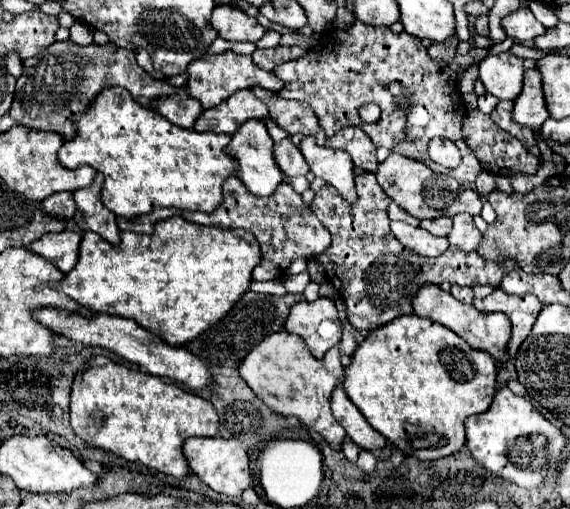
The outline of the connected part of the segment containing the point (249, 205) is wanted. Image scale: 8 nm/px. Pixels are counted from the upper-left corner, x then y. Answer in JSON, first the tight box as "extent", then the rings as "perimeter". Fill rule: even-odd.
{"extent":[148,176,330,280],"perimeter":[[[230,176],[224,182],[224,202],[220,208],[216,208],[214,212],[206,214],[206,212],[176,212],[176,210],[154,210],[148,220],[156,222],[160,218],[168,218],[168,216],[182,216],[190,222],[196,224],[204,224],[204,226],[220,226],[220,228],[244,228],[250,230],[262,248],[262,262],[254,268],[254,280],[276,280],[278,276],[282,276],[290,262],[296,258],[314,258],[318,254],[322,254],[328,246],[330,246],[330,232],[320,224],[320,220],[316,218],[316,214],[312,214],[310,206],[302,200],[302,196],[298,192],[292,190],[290,184],[280,184],[278,190],[264,198],[258,198],[254,194],[250,194],[244,186],[244,182],[240,182],[238,176]]]}

